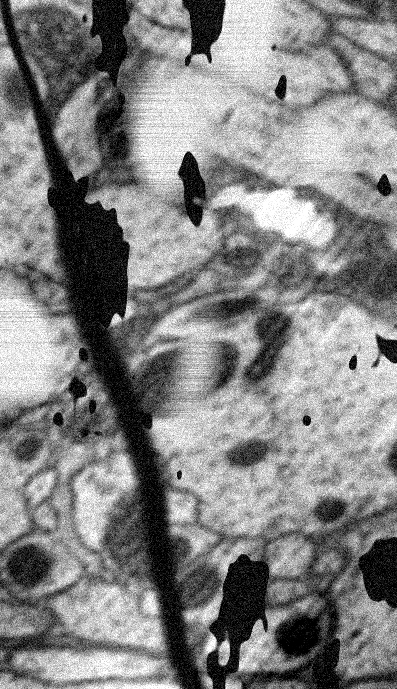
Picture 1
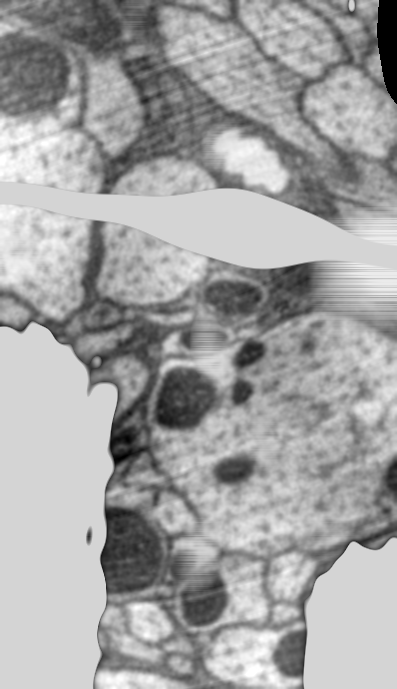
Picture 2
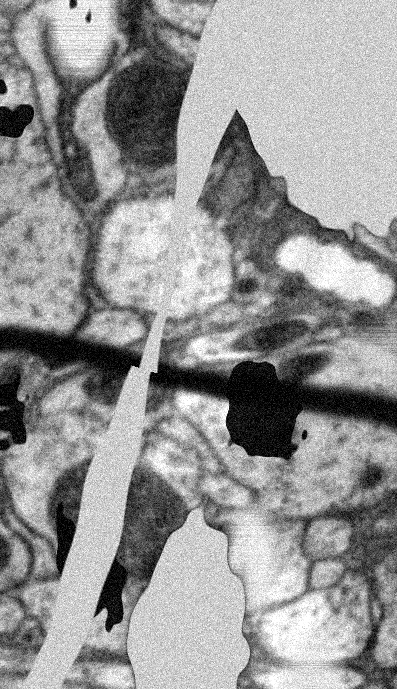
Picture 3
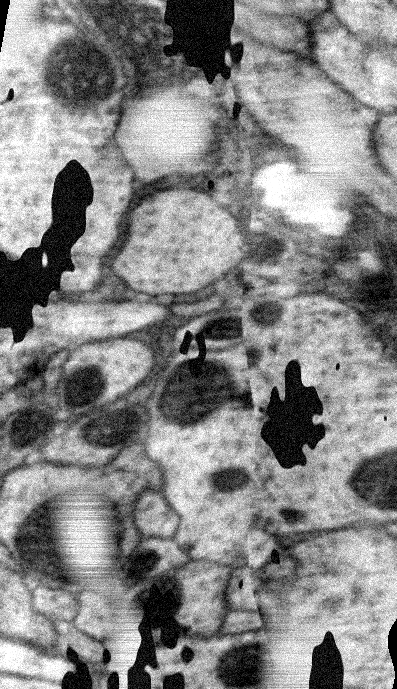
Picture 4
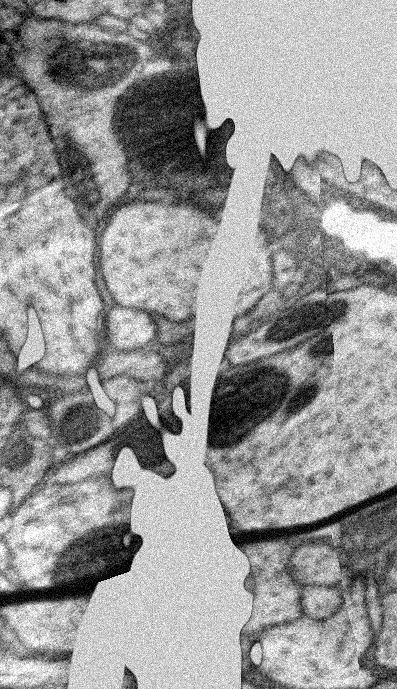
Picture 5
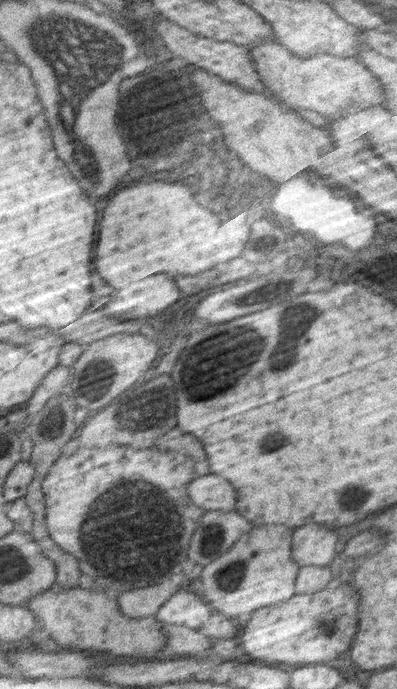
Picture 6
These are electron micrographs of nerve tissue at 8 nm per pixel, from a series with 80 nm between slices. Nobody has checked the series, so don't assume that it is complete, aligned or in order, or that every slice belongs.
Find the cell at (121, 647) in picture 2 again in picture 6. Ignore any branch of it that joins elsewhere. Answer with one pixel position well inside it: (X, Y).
(183, 642)

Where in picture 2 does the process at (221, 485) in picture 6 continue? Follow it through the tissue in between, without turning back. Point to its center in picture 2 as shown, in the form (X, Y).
(176, 517)

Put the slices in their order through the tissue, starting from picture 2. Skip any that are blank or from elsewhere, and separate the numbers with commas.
2, 4, 1, 6, 3, 5

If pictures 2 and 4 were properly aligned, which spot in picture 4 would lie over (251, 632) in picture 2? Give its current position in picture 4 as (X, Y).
(195, 638)

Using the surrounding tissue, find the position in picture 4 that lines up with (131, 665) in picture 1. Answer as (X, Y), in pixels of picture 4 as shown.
(17, 657)

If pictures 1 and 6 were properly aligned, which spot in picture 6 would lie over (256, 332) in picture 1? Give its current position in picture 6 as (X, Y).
(274, 321)

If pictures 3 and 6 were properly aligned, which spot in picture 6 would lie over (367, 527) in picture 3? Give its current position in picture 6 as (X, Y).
(351, 540)

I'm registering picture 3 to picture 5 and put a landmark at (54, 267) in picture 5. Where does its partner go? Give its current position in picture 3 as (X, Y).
(39, 270)

